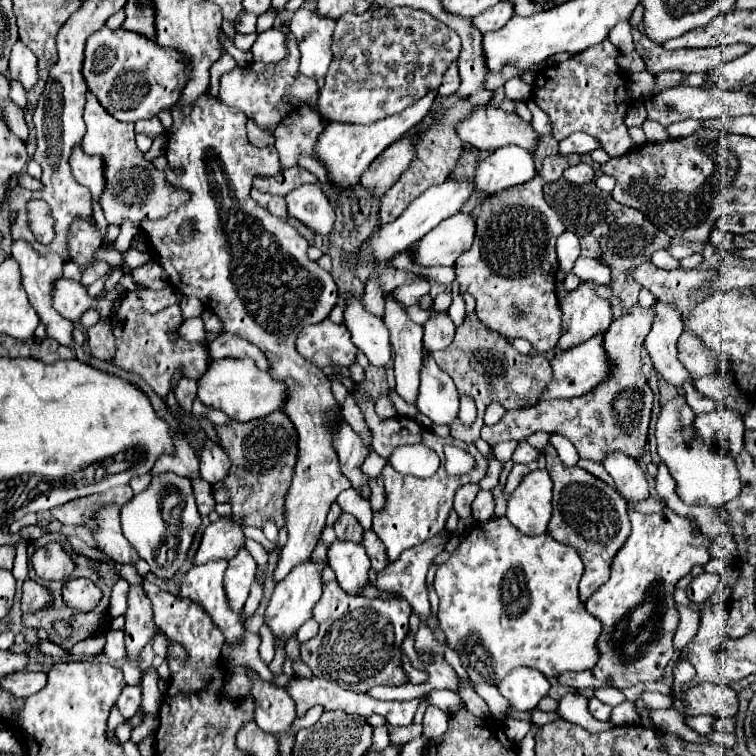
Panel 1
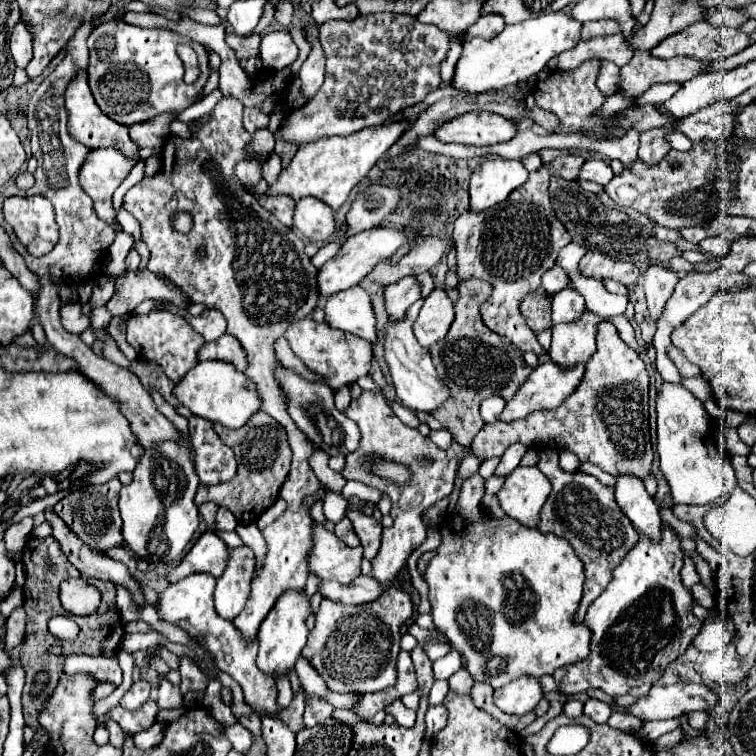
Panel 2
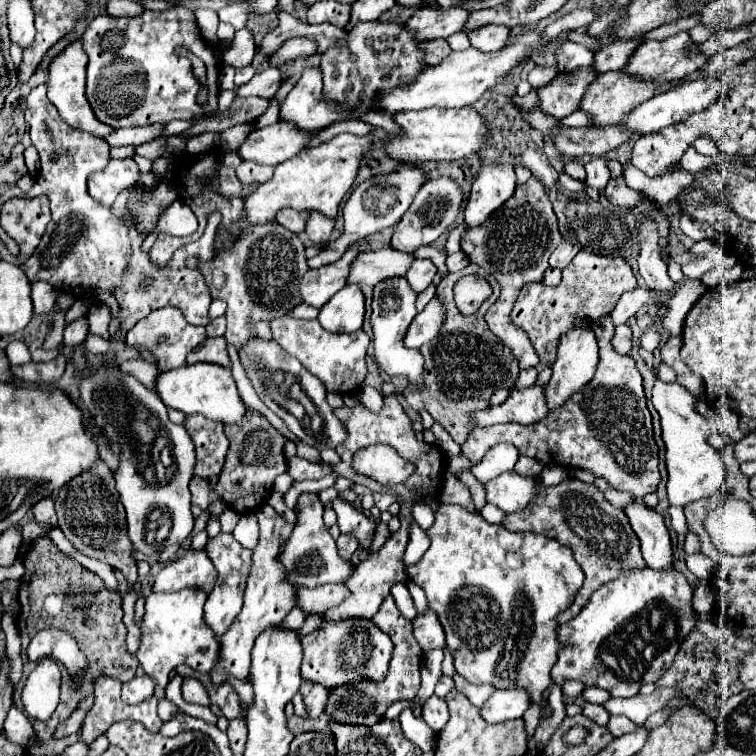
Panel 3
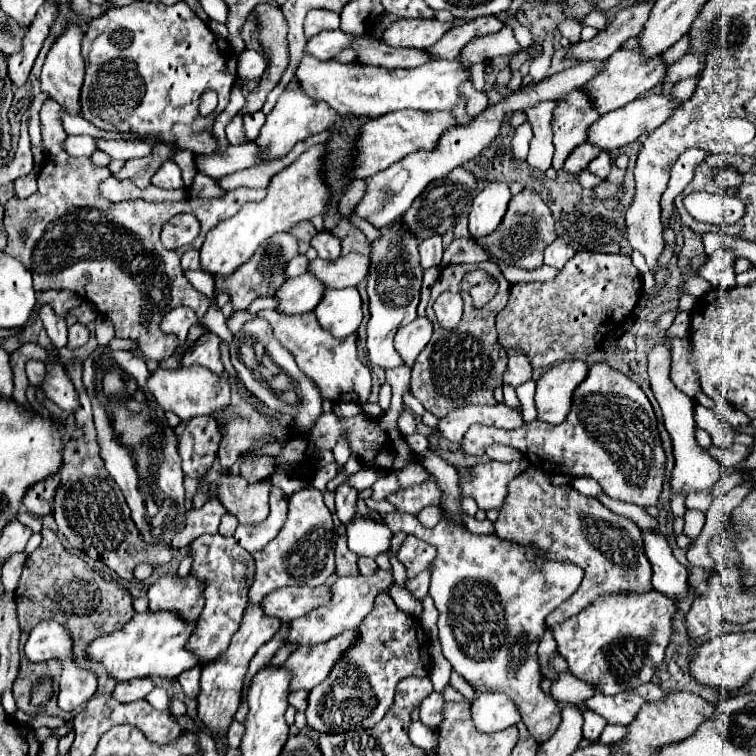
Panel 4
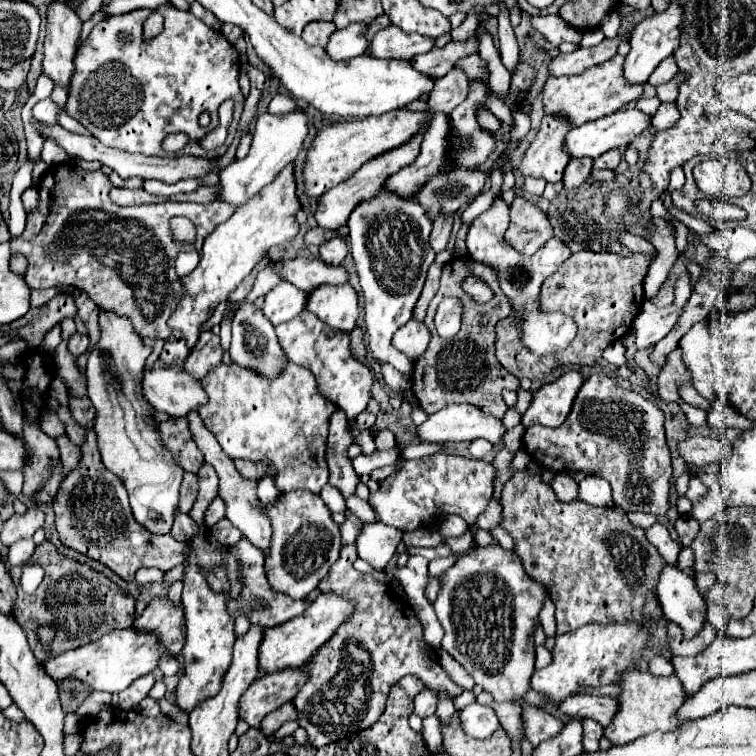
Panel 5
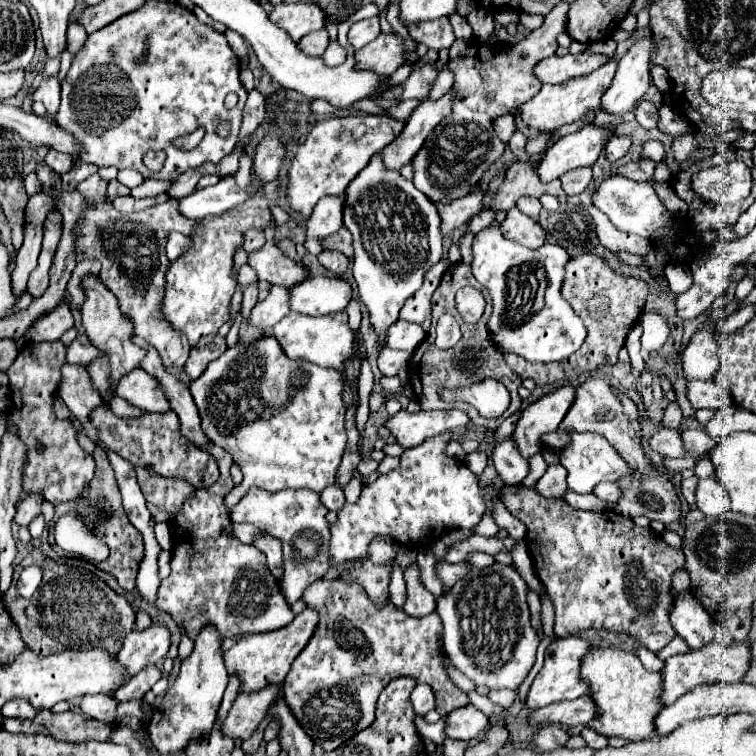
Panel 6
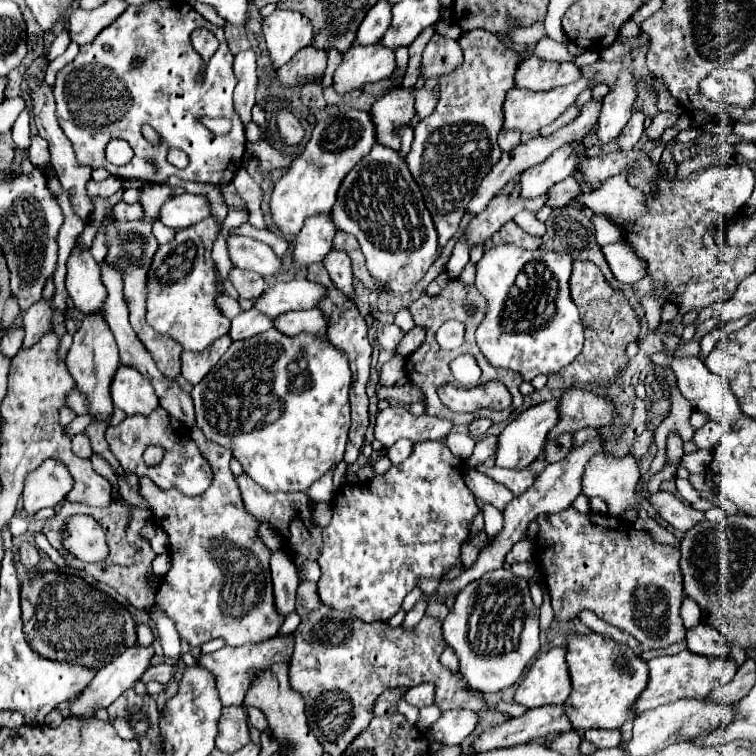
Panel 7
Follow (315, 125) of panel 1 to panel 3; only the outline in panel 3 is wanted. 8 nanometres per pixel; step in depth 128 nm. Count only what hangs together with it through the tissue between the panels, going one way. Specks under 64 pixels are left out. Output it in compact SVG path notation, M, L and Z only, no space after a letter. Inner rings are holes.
M242 162L238 166L238 176L242 182L266 182L272 178L274 174L274 168L272 166L262 166L262 164L256 164L256 162Z

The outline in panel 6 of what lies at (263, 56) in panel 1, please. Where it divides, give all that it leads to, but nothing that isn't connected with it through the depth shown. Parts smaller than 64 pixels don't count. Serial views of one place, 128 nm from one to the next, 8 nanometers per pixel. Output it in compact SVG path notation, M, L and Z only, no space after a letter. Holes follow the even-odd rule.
M366 18L360 22L354 22L348 30L348 42L354 50L364 48L368 42L372 42L380 34L380 24L378 18Z

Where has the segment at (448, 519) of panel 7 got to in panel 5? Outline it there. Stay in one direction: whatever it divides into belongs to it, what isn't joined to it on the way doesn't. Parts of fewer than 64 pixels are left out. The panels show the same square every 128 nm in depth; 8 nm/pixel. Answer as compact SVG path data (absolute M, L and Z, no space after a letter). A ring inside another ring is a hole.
M434 454L418 460L408 460L400 472L380 482L380 490L370 496L370 506L388 526L398 530L414 530L430 526L438 514L460 514L468 524L474 524L478 514L488 508L498 470L492 462L464 458L454 454ZM346 512L346 522L340 526L342 544L354 544L356 536L358 536L358 532L360 532L360 526L362 526L362 522L360 522L354 514Z

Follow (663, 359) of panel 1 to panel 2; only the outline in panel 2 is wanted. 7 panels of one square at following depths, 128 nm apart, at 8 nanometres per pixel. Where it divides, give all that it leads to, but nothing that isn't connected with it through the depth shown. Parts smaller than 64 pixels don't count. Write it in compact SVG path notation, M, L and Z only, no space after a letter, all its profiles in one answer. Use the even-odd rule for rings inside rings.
M650 264L648 270L644 272L644 290L646 290L648 312L652 322L660 320L664 306L670 300L676 284L678 284L678 276L672 270L662 268L658 264Z

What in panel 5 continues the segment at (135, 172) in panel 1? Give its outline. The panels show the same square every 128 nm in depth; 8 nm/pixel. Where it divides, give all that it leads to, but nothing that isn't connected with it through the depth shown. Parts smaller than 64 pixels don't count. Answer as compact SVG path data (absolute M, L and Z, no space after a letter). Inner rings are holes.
M56 2L48 8L46 40L44 40L44 76L48 76L54 86L70 88L74 74L74 56L78 50L82 22L78 14Z

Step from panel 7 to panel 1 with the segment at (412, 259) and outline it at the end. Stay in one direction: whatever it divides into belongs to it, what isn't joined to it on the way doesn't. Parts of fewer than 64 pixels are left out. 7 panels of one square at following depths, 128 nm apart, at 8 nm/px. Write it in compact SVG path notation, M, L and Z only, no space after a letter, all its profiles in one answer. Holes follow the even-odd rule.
M428 356L420 372L416 406L434 424L452 424L458 418L458 390L454 380Z

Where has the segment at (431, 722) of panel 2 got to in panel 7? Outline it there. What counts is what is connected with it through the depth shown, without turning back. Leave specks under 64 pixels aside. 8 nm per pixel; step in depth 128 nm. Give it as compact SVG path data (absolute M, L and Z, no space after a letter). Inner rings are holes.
M420 684L414 686L406 692L406 702L416 706L416 708L424 708L434 704L434 684Z

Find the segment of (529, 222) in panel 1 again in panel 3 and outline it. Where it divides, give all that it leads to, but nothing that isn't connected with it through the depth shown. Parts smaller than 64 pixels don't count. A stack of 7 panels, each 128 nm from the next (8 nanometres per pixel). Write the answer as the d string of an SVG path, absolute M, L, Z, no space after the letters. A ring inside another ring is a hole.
M578 158L568 160L566 166L564 166L564 172L566 172L568 176L572 176L572 178L580 178L580 180L584 180L584 162L578 160ZM532 176L526 184L520 184L512 198L508 198L484 224L468 226L460 238L462 252L468 256L468 260L484 268L486 274L494 276L502 288L498 300L486 312L486 322L488 328L504 344L508 344L508 348L520 362L520 368L536 366L540 358L536 356L536 350L532 348L526 332L512 322L510 312L520 290L526 284L542 280L542 274L548 268L548 258L562 240L564 238L558 230L558 220L550 208L550 198L536 176Z

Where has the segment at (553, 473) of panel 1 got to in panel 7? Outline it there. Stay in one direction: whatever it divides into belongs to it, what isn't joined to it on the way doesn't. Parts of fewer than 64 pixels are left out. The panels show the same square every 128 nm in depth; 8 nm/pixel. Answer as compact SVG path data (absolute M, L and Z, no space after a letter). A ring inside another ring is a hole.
M566 508L558 514L544 514L544 516L538 516L536 518L540 530L538 530L538 536L536 536L536 542L534 542L534 560L540 560L540 562L534 562L550 590L550 600L552 600L552 608L554 608L554 620L556 622L568 622L568 620L574 620L580 616L582 610L590 610L594 612L600 620L632 634L640 644L642 644L642 650L652 650L652 648L666 648L678 640L684 638L684 624L682 624L682 618L680 618L680 604L682 604L682 598L684 598L684 592L682 592L682 572L680 572L680 548L678 546L672 546L672 544L660 544L656 542L648 532L644 530L636 530L628 520L624 518L614 518L610 514L596 514L596 512L578 512L576 508Z

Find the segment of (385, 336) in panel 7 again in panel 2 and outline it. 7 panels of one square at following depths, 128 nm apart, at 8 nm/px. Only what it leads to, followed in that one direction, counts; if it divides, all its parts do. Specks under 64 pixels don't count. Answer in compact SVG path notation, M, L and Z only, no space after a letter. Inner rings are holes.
M434 288L426 298L416 322L414 322L414 336L424 348L444 340L448 328L454 320L454 306L444 290Z

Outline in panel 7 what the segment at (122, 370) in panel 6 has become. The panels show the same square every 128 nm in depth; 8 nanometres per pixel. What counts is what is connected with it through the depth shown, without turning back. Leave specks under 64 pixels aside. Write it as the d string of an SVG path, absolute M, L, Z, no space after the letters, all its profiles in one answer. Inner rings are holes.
M76 248L68 260L66 288L74 302L74 308L84 316L100 314L104 316L104 304L108 298L106 286L100 276L100 264L90 256L90 252L78 252Z

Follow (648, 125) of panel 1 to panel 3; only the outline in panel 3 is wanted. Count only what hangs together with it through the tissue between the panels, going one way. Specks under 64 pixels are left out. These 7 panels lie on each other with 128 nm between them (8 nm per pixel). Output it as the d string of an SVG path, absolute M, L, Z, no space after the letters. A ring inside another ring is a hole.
M692 146L684 152L684 156L682 156L682 160L680 160L682 168L688 170L688 172L692 172L692 174L694 174L694 172L700 172L700 170L704 170L704 168L708 168L712 162L714 162L714 158L708 158L708 156L698 154Z

